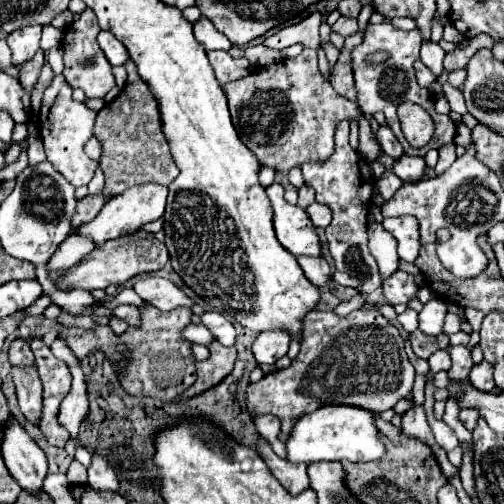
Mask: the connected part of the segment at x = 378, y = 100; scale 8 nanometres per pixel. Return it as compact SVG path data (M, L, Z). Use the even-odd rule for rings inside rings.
M382 22L382 24L368 24L366 28L366 34L364 34L364 40L360 46L354 48L352 52L352 66L354 66L354 80L356 80L356 90L358 90L358 102L360 102L360 108L364 114L374 114L374 112L384 112L386 116L386 122L388 126L392 128L392 132L396 134L396 138L400 140L400 144L404 146L404 152L406 154L412 154L412 156L424 156L430 146L424 146L424 148L412 148L402 130L400 130L400 122L398 122L398 116L396 116L396 108L400 102L416 102L420 104L434 120L436 124L436 132L432 138L444 138L444 144L450 144L454 140L454 134L456 134L456 124L450 120L450 116L446 114L436 114L434 110L434 98L430 94L430 90L424 90L418 86L416 78L414 78L414 68L412 68L412 62L418 58L418 52L420 52L420 46L422 46L422 38L420 38L420 30L410 30L410 32L404 32L404 30L398 30L394 28L390 22ZM376 50L386 50L390 52L390 60L380 64L380 66L366 66L364 64L364 58L366 54L372 54Z

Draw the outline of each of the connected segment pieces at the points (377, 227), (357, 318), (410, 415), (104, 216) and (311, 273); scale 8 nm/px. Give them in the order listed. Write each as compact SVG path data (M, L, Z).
M372 222L368 228L368 234L370 234L370 252L378 262L382 278L388 278L392 272L398 270L396 240L390 232L384 230L380 222Z
M362 308L354 310L348 316L340 318L334 312L318 312L312 310L304 318L304 330L302 330L302 344L298 358L284 370L276 370L272 374L266 374L256 384L250 384L246 390L246 410L250 416L260 414L274 414L280 418L282 428L278 438L282 442L288 440L292 426L296 420L324 404L348 404L358 408L368 408L370 412L384 412L390 410L398 400L402 400L414 386L414 366L410 364L404 346L402 336L396 326L392 326L376 308Z
M414 406L414 408L410 408L410 410L404 414L402 430L404 430L404 434L410 436L410 438L420 438L422 442L426 442L434 452L440 450L440 446L438 446L436 440L434 440L432 428L430 428L428 422L426 422L426 414L424 414L424 408L422 408L422 406Z
M142 184L142 186L132 186L128 190L124 190L122 194L116 194L108 204L104 204L104 208L100 210L100 214L90 220L88 224L82 224L78 234L82 236L92 236L94 242L100 246L106 240L118 238L126 232L134 232L140 226L158 220L164 214L166 208L166 196L168 196L168 186L162 184Z
M298 256L298 264L302 266L304 274L314 286L326 286L328 280L332 278L330 264L324 258L310 258L310 256Z

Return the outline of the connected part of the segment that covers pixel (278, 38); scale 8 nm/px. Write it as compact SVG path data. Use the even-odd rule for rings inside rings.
M312 14L304 22L285 26L276 34L268 36L262 44L266 48L274 48L274 50L284 50L294 44L318 48L318 28L320 28L320 14Z

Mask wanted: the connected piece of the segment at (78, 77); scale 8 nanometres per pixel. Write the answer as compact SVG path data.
M86 8L78 20L70 24L70 28L64 34L62 40L62 50L64 50L64 78L70 84L70 88L80 88L84 90L86 98L104 98L112 88L114 88L114 76L112 76L112 66L108 64L104 52L100 50L96 36L100 32L96 14Z

